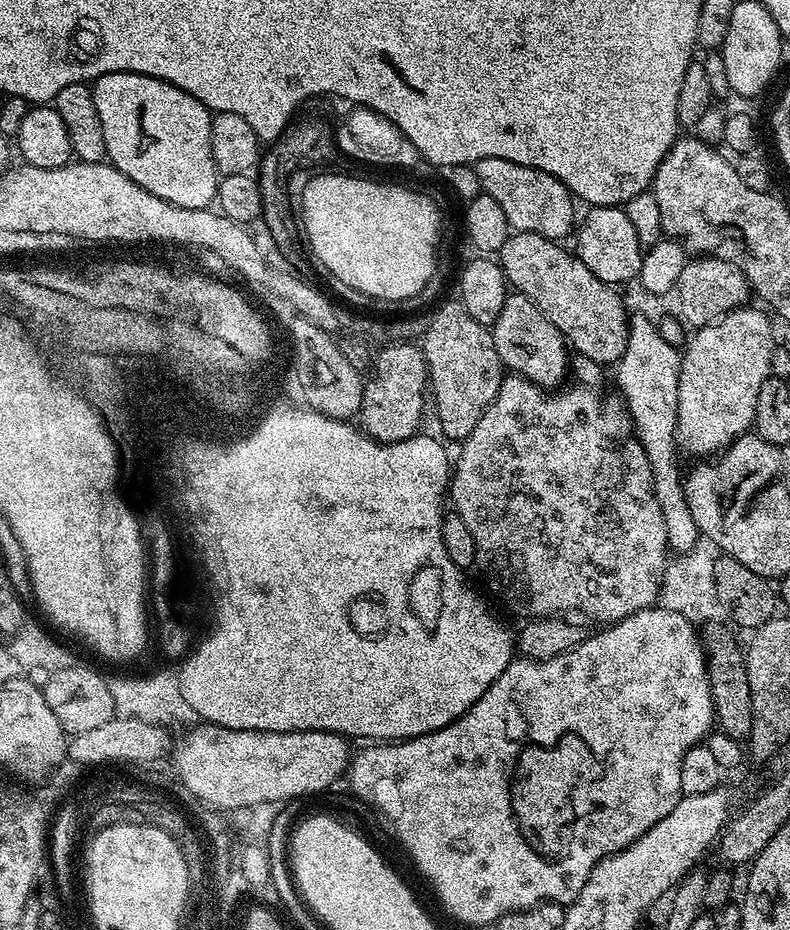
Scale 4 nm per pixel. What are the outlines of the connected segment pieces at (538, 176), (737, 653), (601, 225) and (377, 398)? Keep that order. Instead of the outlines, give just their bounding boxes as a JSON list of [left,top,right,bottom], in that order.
[[474,158,577,242],[701,623,753,741],[575,206,644,286],[358,342,428,444]]

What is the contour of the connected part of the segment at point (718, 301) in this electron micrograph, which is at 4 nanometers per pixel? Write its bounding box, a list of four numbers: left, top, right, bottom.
[675,254,750,329]

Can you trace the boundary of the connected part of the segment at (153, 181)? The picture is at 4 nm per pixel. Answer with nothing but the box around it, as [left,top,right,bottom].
[90,72,218,208]

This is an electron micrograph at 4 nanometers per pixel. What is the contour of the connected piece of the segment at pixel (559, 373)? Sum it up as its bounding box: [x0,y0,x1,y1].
[491,292,570,390]

